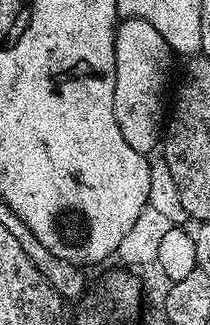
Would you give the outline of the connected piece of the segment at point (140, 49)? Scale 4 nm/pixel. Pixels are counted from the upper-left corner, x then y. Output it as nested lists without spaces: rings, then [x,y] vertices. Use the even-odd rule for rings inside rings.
[[[128,17],[118,22],[115,31],[115,94],[111,97],[111,108],[115,110],[115,118],[121,127],[121,135],[125,135],[125,143],[129,143],[133,151],[144,155],[156,152],[165,129],[163,100],[169,97],[167,80],[171,77],[171,57],[173,50],[169,43],[165,43],[161,31],[157,31],[157,27],[151,23],[145,23],[145,19]]]

